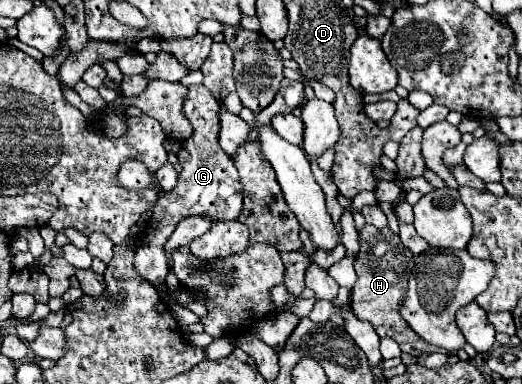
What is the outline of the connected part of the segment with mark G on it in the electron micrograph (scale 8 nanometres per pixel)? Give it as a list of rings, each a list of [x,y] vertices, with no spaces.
[[[191,85],[187,101],[183,103],[183,113],[193,125],[193,137],[181,145],[181,151],[177,155],[183,167],[183,171],[179,173],[179,183],[175,189],[159,197],[151,221],[145,225],[143,233],[139,235],[139,247],[135,249],[135,261],[133,261],[137,273],[155,287],[165,283],[165,275],[169,271],[169,259],[165,257],[163,245],[181,219],[191,215],[201,215],[215,221],[237,219],[243,203],[241,183],[233,159],[221,149],[217,141],[217,133],[221,127],[219,101],[209,93],[209,89],[205,89],[205,85]]]

